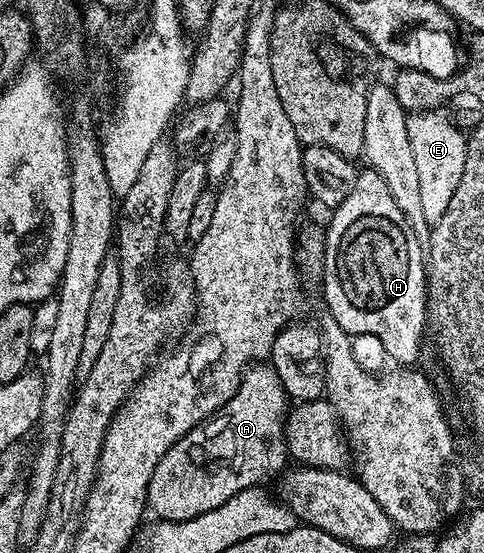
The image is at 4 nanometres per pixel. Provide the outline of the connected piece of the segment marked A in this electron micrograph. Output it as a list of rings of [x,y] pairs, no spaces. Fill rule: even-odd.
[[[267,364],[252,365],[244,373],[238,392],[210,418],[198,422],[190,432],[181,436],[181,440],[161,456],[157,468],[153,468],[147,489],[150,513],[155,513],[154,517],[164,522],[193,520],[205,512],[213,512],[213,508],[221,508],[225,500],[237,496],[242,490],[258,487],[270,474],[278,475],[289,462],[285,433],[288,409],[287,393],[283,391],[275,371]]]

